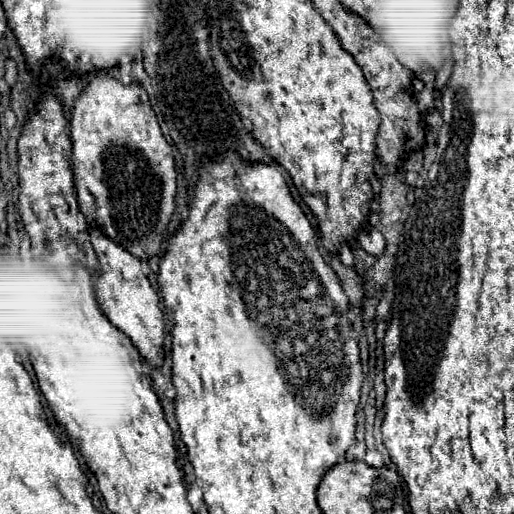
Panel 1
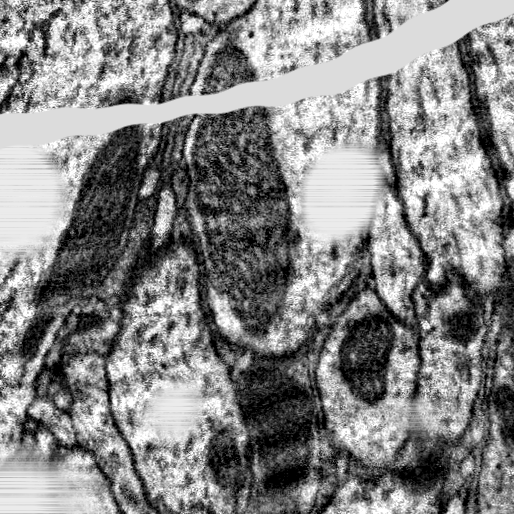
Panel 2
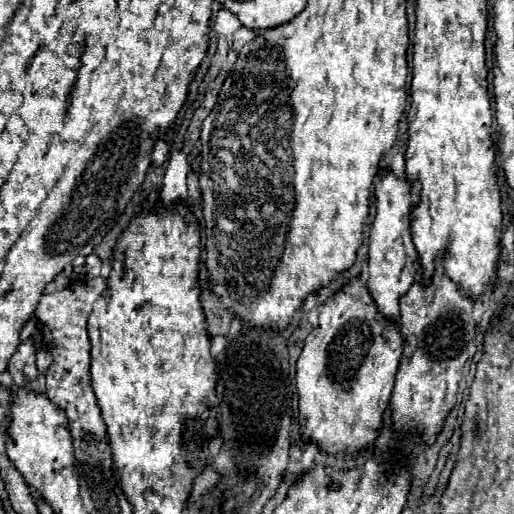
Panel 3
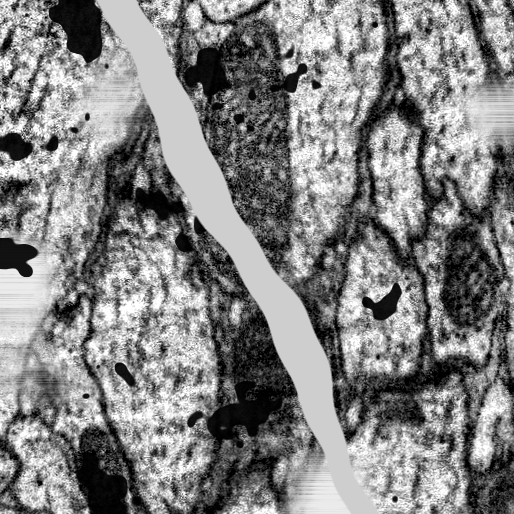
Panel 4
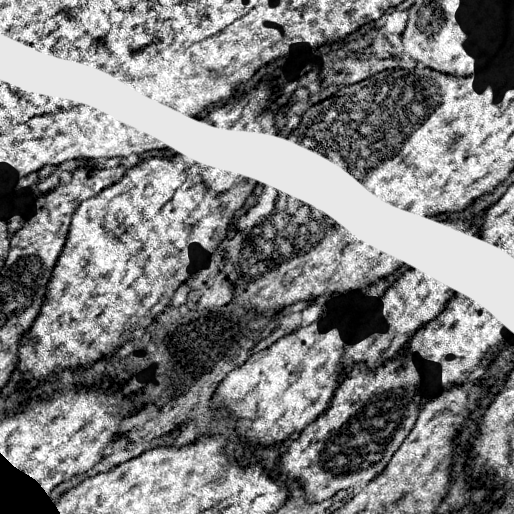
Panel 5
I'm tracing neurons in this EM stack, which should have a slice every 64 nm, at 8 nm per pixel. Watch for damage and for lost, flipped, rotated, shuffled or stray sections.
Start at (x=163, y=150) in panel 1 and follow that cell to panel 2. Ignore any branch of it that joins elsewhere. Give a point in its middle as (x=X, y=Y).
(x=367, y=374)

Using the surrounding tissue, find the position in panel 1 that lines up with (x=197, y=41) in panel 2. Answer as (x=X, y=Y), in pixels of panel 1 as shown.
(x=364, y=442)

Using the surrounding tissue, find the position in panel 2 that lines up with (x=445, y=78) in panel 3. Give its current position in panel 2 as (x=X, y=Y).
(x=419, y=67)

